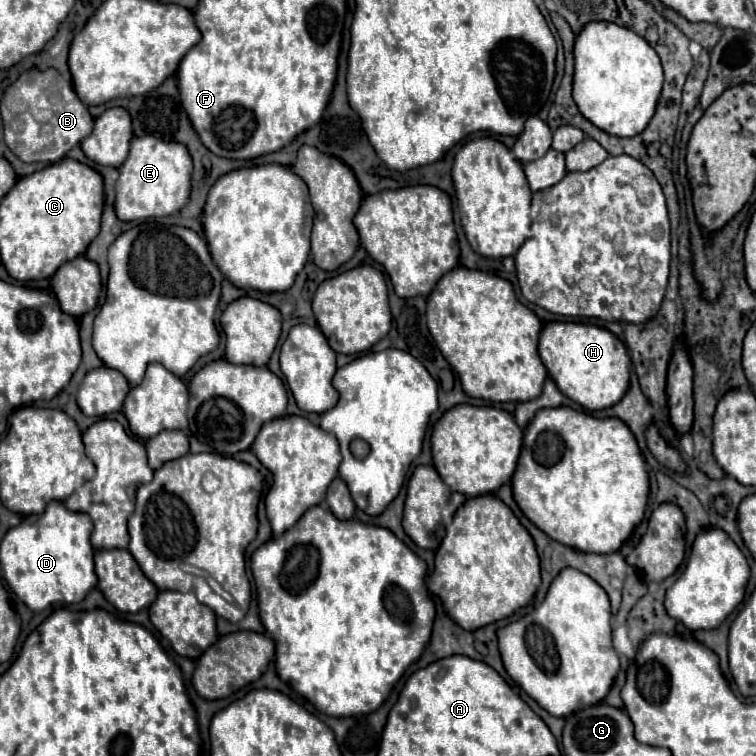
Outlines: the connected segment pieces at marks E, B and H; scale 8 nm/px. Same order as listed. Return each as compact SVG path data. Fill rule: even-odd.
M156 136L134 138L130 144L130 154L120 166L120 178L116 182L116 216L122 222L132 222L178 212L190 198L190 176L192 160L186 146L178 142L164 142Z
M32 68L24 72L12 86L8 86L2 98L2 118L6 124L6 146L22 162L42 160L46 164L54 164L62 160L70 148L84 140L94 126L88 108L78 100L72 84L66 82L54 68L44 72Z
M550 322L540 334L538 352L560 392L588 410L610 408L626 394L630 356L626 346L610 330L578 322Z

